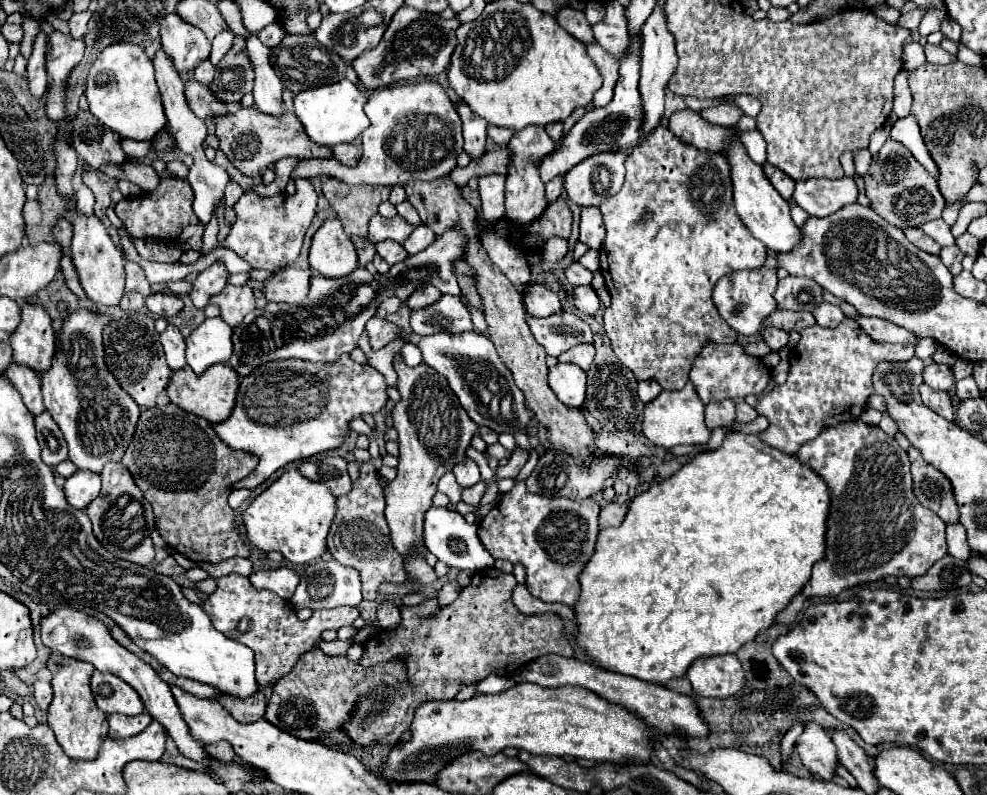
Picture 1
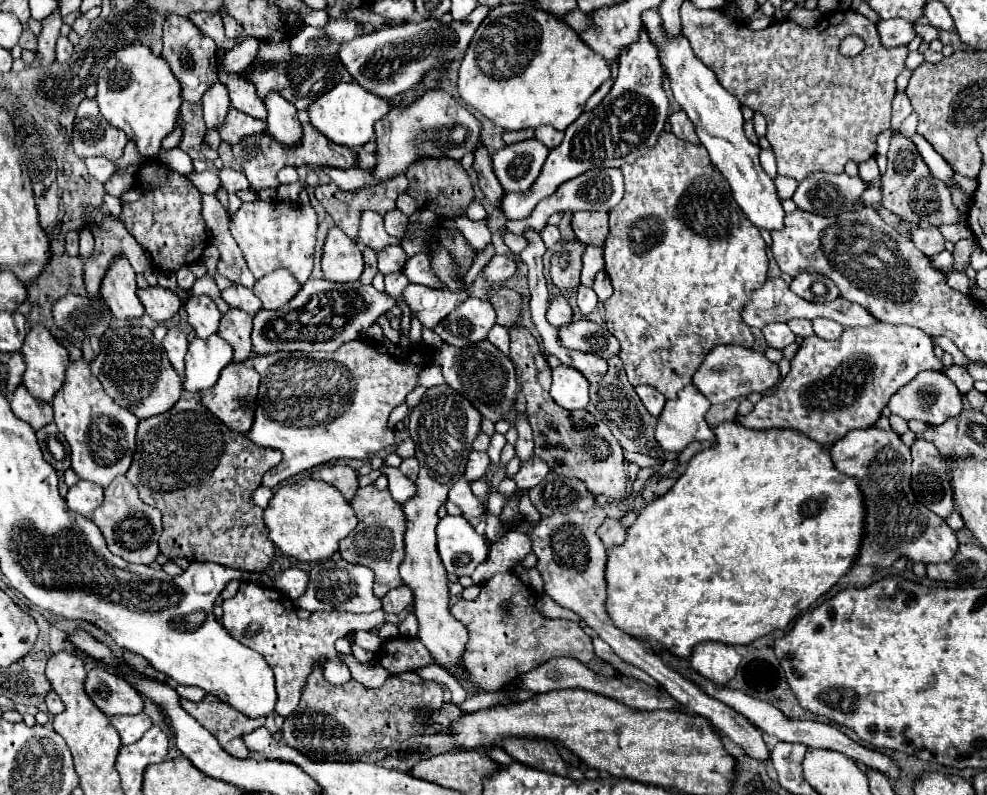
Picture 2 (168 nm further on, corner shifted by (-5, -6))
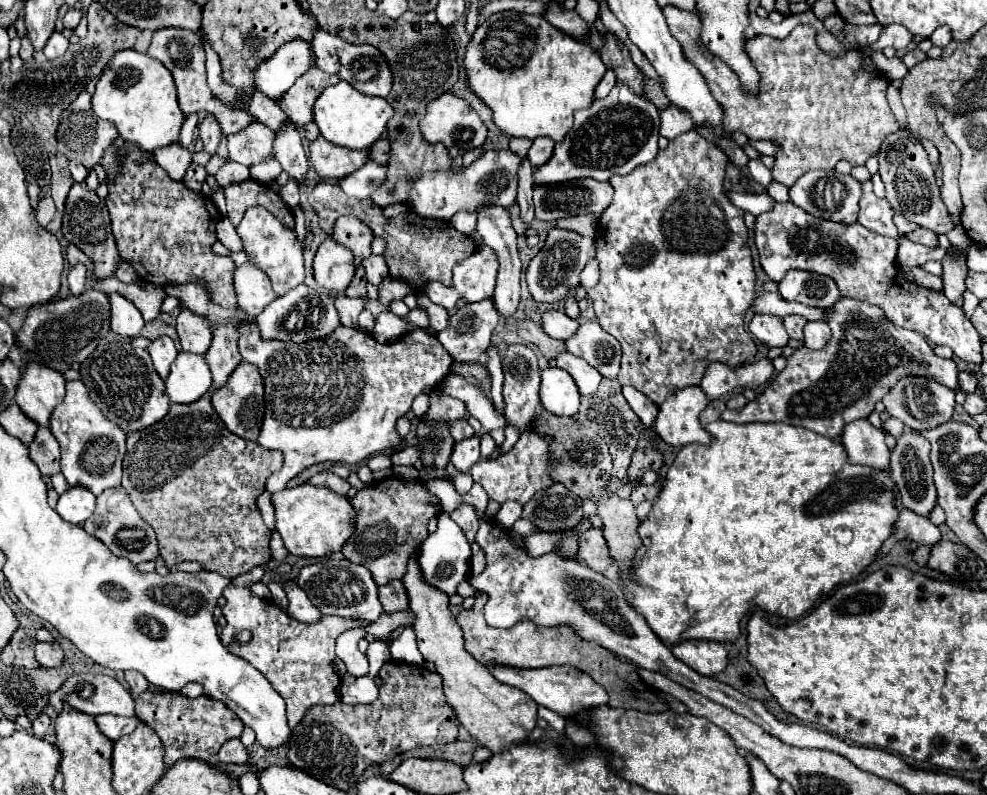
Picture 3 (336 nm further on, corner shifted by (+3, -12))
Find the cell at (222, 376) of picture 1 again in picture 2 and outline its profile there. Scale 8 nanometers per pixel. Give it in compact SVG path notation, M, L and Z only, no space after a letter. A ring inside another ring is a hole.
M230 363L226 371L218 377L218 383L210 387L210 391L200 391L200 403L226 427L230 427L236 433L246 433L254 419L254 407L256 407L256 395L258 395L258 373L248 363Z

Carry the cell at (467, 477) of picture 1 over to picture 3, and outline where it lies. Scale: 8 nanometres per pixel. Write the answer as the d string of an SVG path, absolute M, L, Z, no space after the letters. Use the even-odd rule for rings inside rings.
M472 435L470 439L464 439L454 445L454 453L450 455L450 461L456 465L458 471L470 471L470 467L480 459L480 437Z

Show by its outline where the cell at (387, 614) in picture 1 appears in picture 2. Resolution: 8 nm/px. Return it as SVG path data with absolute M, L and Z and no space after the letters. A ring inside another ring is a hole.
M398 587L382 597L382 609L384 609L384 613L398 615L400 611L404 611L412 603L412 599L414 597L412 597L412 591L408 587Z

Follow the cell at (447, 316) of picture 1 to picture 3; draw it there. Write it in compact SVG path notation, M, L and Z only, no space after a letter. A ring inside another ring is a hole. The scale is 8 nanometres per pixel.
M486 297L486 301L462 305L450 317L448 327L436 337L454 361L478 361L490 347L490 337L496 323L498 311L492 297Z

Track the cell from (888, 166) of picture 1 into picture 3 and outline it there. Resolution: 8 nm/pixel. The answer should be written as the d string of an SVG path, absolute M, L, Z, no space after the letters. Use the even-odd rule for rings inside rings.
M900 129L886 137L880 147L880 177L886 185L886 199L890 201L894 213L904 215L920 227L932 229L934 233L948 233L954 223L948 217L948 209L940 197L940 189L934 181L934 169L928 161L928 153L918 139L914 139L906 129Z

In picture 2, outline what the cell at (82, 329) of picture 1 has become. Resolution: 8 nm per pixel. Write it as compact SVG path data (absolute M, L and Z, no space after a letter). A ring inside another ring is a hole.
M88 359L70 361L66 369L66 383L52 399L54 423L66 437L72 451L72 469L80 479L94 481L106 487L114 477L124 475L132 463L136 449L138 417L124 407L118 407L110 395L106 395L102 383L90 371Z

